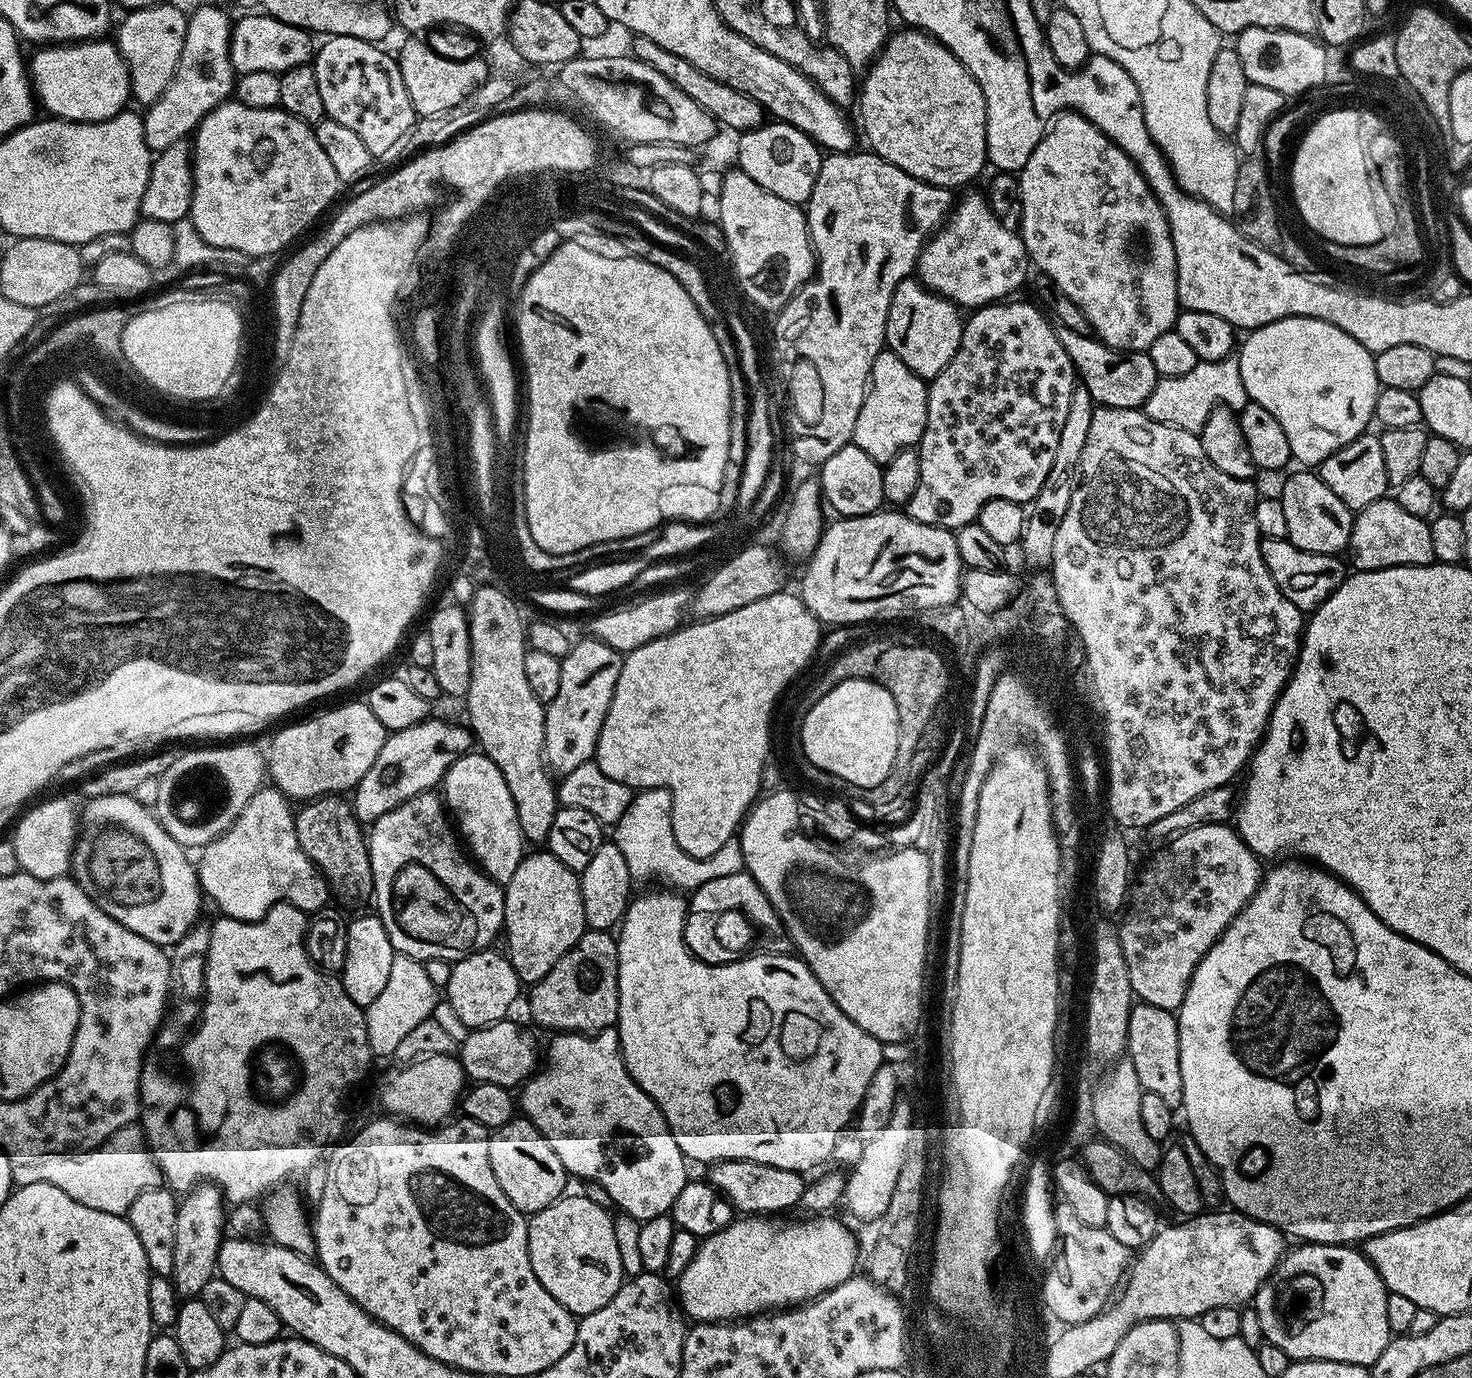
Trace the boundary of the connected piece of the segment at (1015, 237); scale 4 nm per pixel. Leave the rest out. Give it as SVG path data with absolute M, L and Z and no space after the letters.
M983 191L972 192L961 200L959 197L939 232L920 251L914 269L920 283L964 310L1007 301L1011 292L1018 291L1023 284L1025 287L1030 261L1019 231L1007 228L1002 221Z

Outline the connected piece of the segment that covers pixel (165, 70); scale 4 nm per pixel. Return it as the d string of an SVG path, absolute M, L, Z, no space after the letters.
M158 2L149 8L134 8L127 13L128 16L115 29L114 43L119 48L122 58L128 67L130 74L130 82L132 90L130 93L131 99L136 100L141 106L147 106L158 102L158 98L162 98L162 94L166 90L166 86L170 82L170 78L176 73L178 66L178 58L182 54L182 42L186 42L186 26L188 25L189 13L183 12L180 8L175 8L172 4L164 4Z

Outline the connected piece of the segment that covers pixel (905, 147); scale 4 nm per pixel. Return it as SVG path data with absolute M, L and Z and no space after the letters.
M903 30L904 32L893 31L889 35L888 42L880 52L875 64L868 69L863 77L864 85L860 88L860 124L862 136L868 139L867 147L875 152L886 162L890 162L894 166L898 166L898 170L902 170L906 174L910 174L919 180L925 180L928 184L933 184L939 188L951 188L959 190L963 184L968 184L983 168L988 164L988 147L986 146L986 98L982 94L982 90L978 86L978 82L970 74L970 70L966 66L962 66L962 62L958 62L958 58L954 58L954 54L950 54L950 50L946 46L942 46L935 38L929 36L928 33L919 30Z

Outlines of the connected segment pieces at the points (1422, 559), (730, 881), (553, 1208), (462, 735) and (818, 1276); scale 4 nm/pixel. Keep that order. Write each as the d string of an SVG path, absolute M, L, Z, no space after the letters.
M1395 498L1370 502L1370 506L1355 513L1346 556L1350 564L1350 559L1352 559L1351 567L1357 572L1397 568L1398 566L1414 566L1415 568L1426 566L1435 561L1430 530L1428 520L1402 510L1402 506L1398 506Z
M746 870L726 874L726 878L710 878L710 882L694 889L691 896L687 901L688 915L684 918L684 941L699 960L708 964L732 964L749 954L780 954L785 951L784 923L778 918L770 898L766 898L758 882Z
M565 1194L546 1210L531 1213L527 1222L530 1266L534 1266L538 1282L577 1318L602 1310L626 1279L622 1258L618 1258L613 1217L588 1196Z
M429 718L414 726L406 726L406 730L391 733L382 750L378 750L374 766L366 770L366 774L351 793L352 810L360 823L370 826L375 820L380 820L382 814L390 814L390 810L402 806L402 802L410 802L410 798L418 794L433 791L443 781L450 766L463 755L473 751L474 737L471 731L461 724Z
M816 1214L804 1218L808 1220L784 1220L788 1218L744 1216L733 1219L732 1224L718 1230L718 1234L703 1237L694 1262L690 1262L678 1278L678 1303L685 1317L696 1322L739 1322L749 1316L805 1304L849 1280L857 1271L856 1236L834 1217Z

